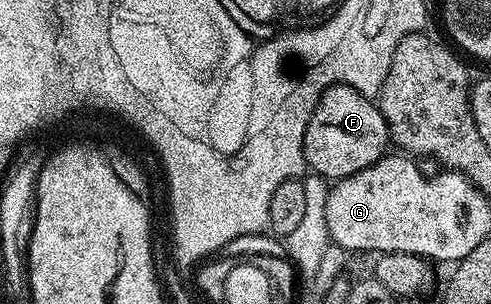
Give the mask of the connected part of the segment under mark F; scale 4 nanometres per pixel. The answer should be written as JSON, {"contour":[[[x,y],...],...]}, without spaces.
{"contour":[[[331,86],[323,95],[309,120],[309,128],[305,130],[303,154],[307,157],[307,165],[314,173],[328,180],[348,178],[384,157],[389,150],[387,121],[378,105],[366,98],[352,86]]]}

